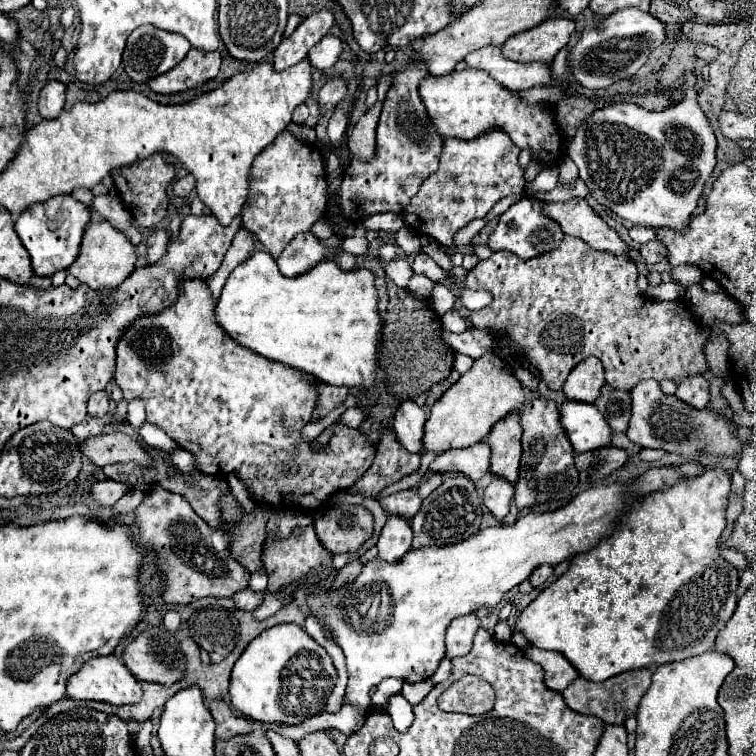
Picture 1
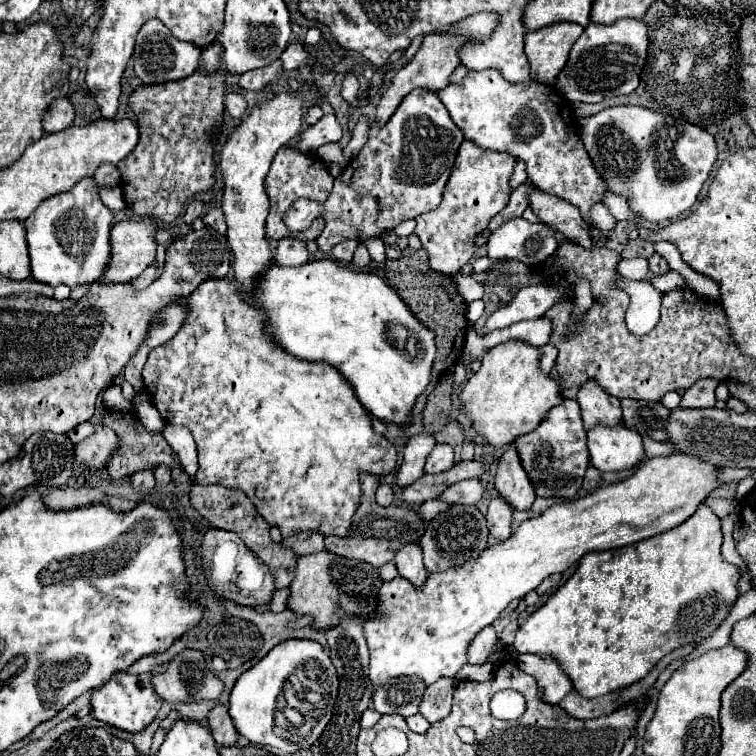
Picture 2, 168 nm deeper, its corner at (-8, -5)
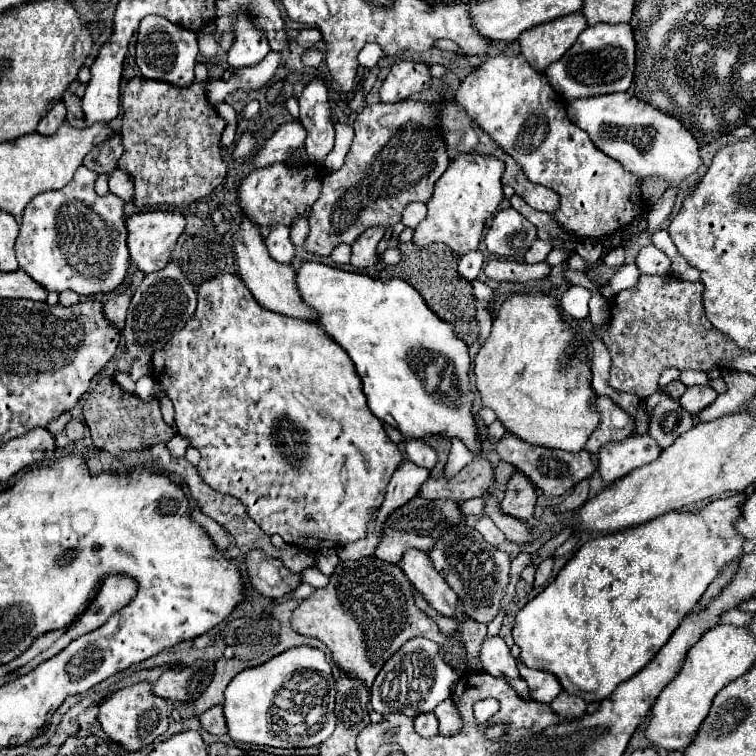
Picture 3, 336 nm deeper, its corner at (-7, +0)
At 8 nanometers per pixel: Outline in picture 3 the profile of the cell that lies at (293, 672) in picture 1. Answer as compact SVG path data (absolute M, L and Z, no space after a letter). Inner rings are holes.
M314 647L288 649L264 665L240 671L226 687L224 717L234 741L282 749L318 747L334 731L334 677L322 651Z

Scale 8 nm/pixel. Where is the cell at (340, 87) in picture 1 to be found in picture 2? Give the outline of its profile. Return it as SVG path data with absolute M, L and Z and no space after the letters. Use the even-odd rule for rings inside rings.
M325 114L317 124L309 126L299 136L299 148L305 154L315 154L315 150L325 142L337 142L341 138L341 126L335 118L335 114Z

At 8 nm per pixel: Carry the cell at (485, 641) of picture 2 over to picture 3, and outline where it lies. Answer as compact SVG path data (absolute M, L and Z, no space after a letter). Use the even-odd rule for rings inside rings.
M486 637L482 645L482 669L494 677L502 677L506 681L518 679L516 659L510 655L510 649L500 637Z

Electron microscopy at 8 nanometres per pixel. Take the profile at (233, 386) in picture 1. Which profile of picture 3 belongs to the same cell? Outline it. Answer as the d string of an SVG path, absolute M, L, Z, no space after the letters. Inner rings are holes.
M220 275L200 285L196 315L186 323L184 329L174 333L174 337L164 345L164 349L154 353L152 369L154 369L154 379L158 379L158 383L166 387L166 393L174 403L174 419L176 419L178 433L190 439L192 447L196 447L202 455L198 463L198 473L202 481L220 493L228 493L236 497L246 507L246 513L260 525L260 529L264 529L266 535L278 533L288 545L298 545L314 553L322 549L342 547L366 537L372 513L382 505L386 495L386 485L390 483L392 473L404 461L404 457L398 445L388 439L382 427L382 421L374 417L374 413L368 409L366 395L360 385L360 377L348 353L336 341L330 341L330 337L326 337L322 329L314 325L314 321L294 319L294 317L286 317L270 309L264 309L254 299L254 295L250 293L250 289L244 285L240 277Z

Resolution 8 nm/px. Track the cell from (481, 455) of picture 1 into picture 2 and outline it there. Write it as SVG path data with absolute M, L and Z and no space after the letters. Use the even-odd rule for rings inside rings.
M437 444L431 452L431 456L427 458L427 464L425 464L425 472L427 474L439 474L439 472L447 472L451 470L455 464L455 458L453 458L453 448L449 444Z

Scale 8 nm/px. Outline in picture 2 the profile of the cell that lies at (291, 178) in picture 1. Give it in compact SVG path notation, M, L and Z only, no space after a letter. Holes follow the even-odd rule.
M297 146L281 148L273 160L273 166L271 166L267 178L265 178L265 188L269 194L269 202L271 202L271 210L267 216L267 238L271 242L279 242L283 238L297 238L297 240L307 242L307 240L313 240L321 234L323 218L321 218L321 224L313 224L307 232L299 232L299 234L293 234L283 222L285 212L293 206L295 200L309 198L309 200L317 200L319 204L323 204L329 198L331 188L333 188L333 178L331 178L329 170L325 168L321 158L313 158L311 154L303 154Z

